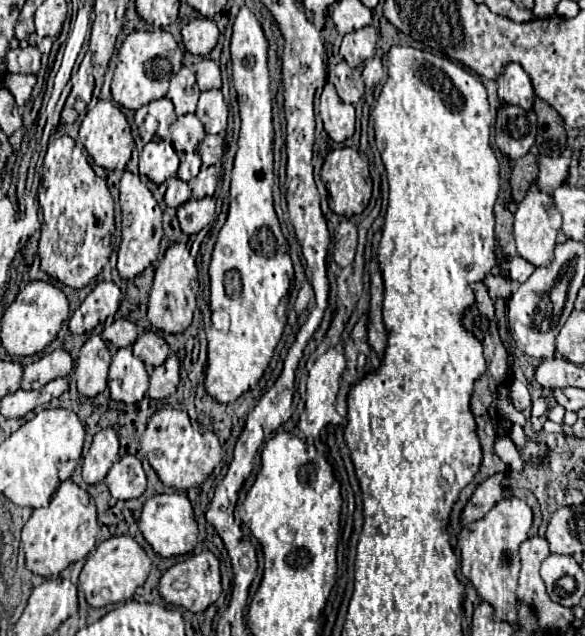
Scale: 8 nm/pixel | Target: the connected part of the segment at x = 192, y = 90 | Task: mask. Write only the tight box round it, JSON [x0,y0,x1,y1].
[167,67,199,115]

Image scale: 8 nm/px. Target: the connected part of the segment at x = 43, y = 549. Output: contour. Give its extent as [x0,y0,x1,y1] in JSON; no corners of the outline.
[21,479,99,577]

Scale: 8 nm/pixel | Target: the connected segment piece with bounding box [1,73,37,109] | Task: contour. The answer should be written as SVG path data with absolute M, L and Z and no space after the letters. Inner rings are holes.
M7 73L1 79L1 85L7 87L15 95L15 101L17 101L19 109L23 109L23 105L31 97L31 91L33 91L33 85L36 84L36 81L35 75L13 75L13 73Z

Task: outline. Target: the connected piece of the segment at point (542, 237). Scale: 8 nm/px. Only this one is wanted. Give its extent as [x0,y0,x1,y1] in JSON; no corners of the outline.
[513,187,563,267]

